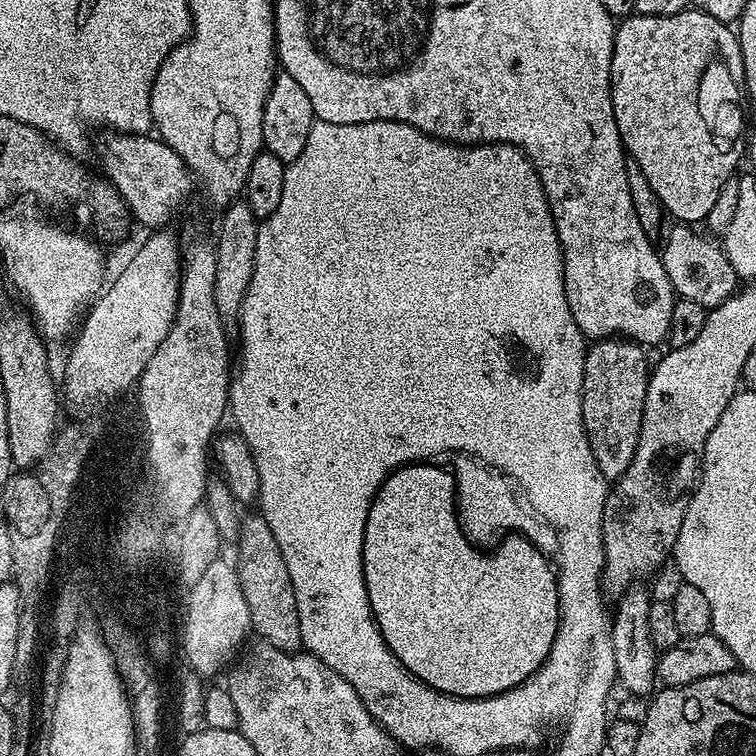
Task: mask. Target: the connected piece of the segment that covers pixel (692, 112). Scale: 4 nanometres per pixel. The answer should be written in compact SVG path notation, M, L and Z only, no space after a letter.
M685 10L673 16L641 16L633 14L625 16L619 21L612 47L612 105L614 118L618 122L618 134L624 144L624 151L638 166L642 166L642 174L646 174L646 182L658 194L660 205L673 221L683 222L689 226L696 226L707 221L710 209L722 186L733 179L736 163L741 163L746 152L746 131L744 132L744 108L742 103L742 85L744 84L744 60L740 56L740 42L735 31L732 32L727 23L714 19L710 14L699 10Z

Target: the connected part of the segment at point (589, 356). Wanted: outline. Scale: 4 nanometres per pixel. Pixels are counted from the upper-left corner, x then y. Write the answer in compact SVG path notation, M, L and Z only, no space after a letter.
M609 338L607 340L595 341L584 354L584 377L582 378L582 422L586 430L586 438L590 442L590 450L598 462L598 470L602 470L605 480L615 482L622 474L626 474L626 466L634 458L634 450L638 450L638 434L642 430L642 410L646 406L646 390L648 389L648 378L650 375L650 360L644 357L645 349L634 340L627 338Z

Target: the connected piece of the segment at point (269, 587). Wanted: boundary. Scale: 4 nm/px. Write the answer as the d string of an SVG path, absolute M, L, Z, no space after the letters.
M263 514L245 515L240 522L240 541L235 545L234 563L236 573L242 582L242 594L246 594L246 606L250 610L251 631L260 635L263 643L283 652L299 652L302 648L302 634L298 622L298 602L286 570L286 558L270 534L270 526Z

